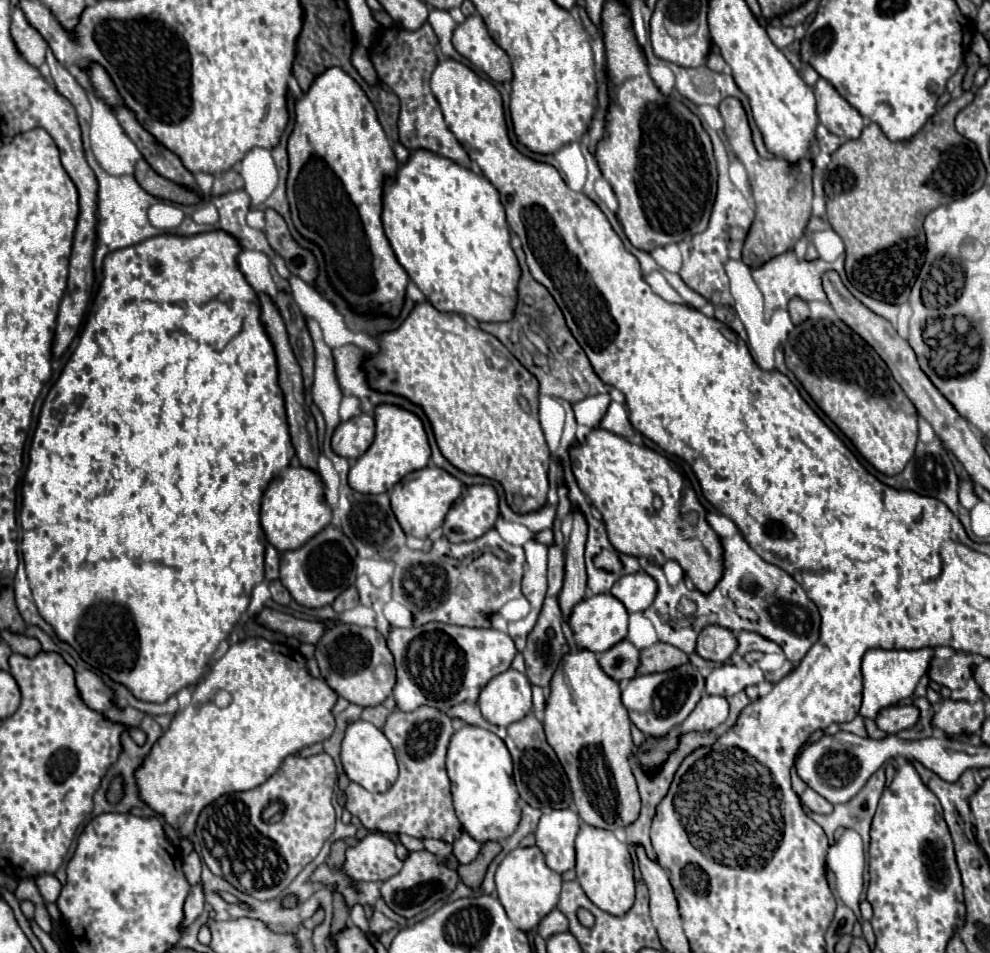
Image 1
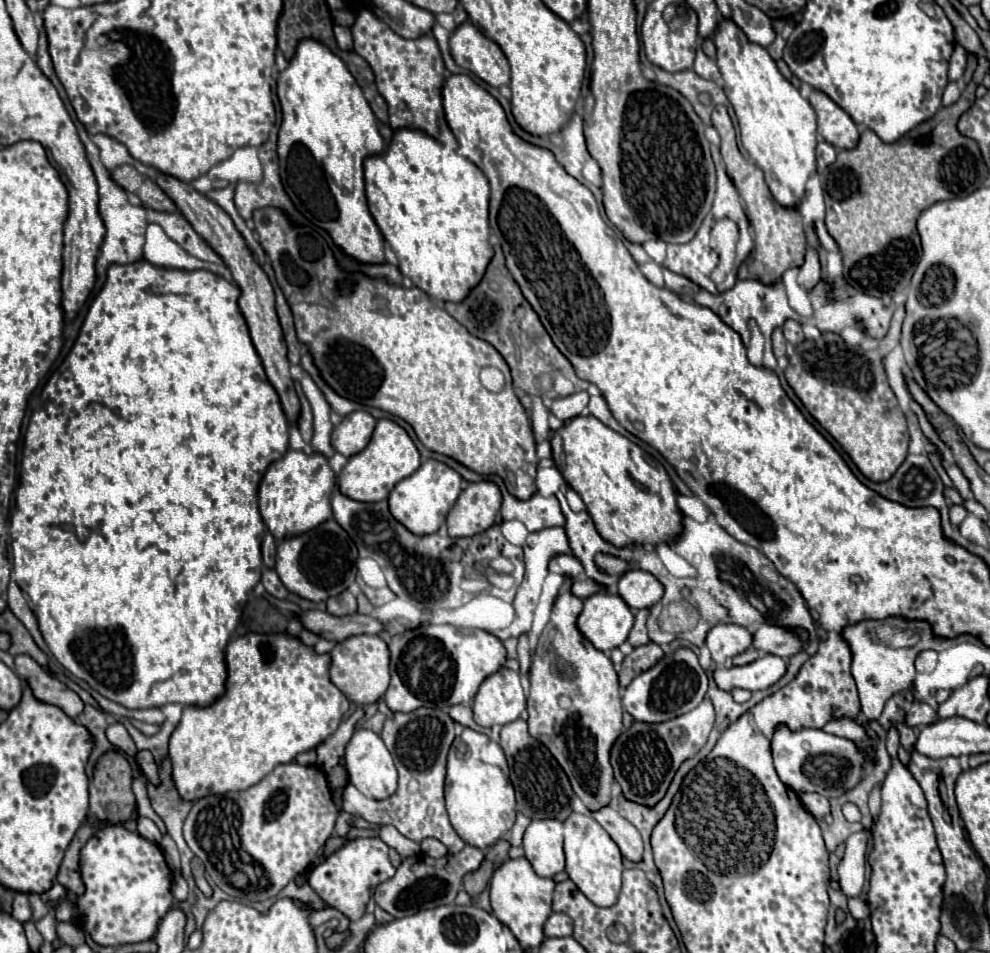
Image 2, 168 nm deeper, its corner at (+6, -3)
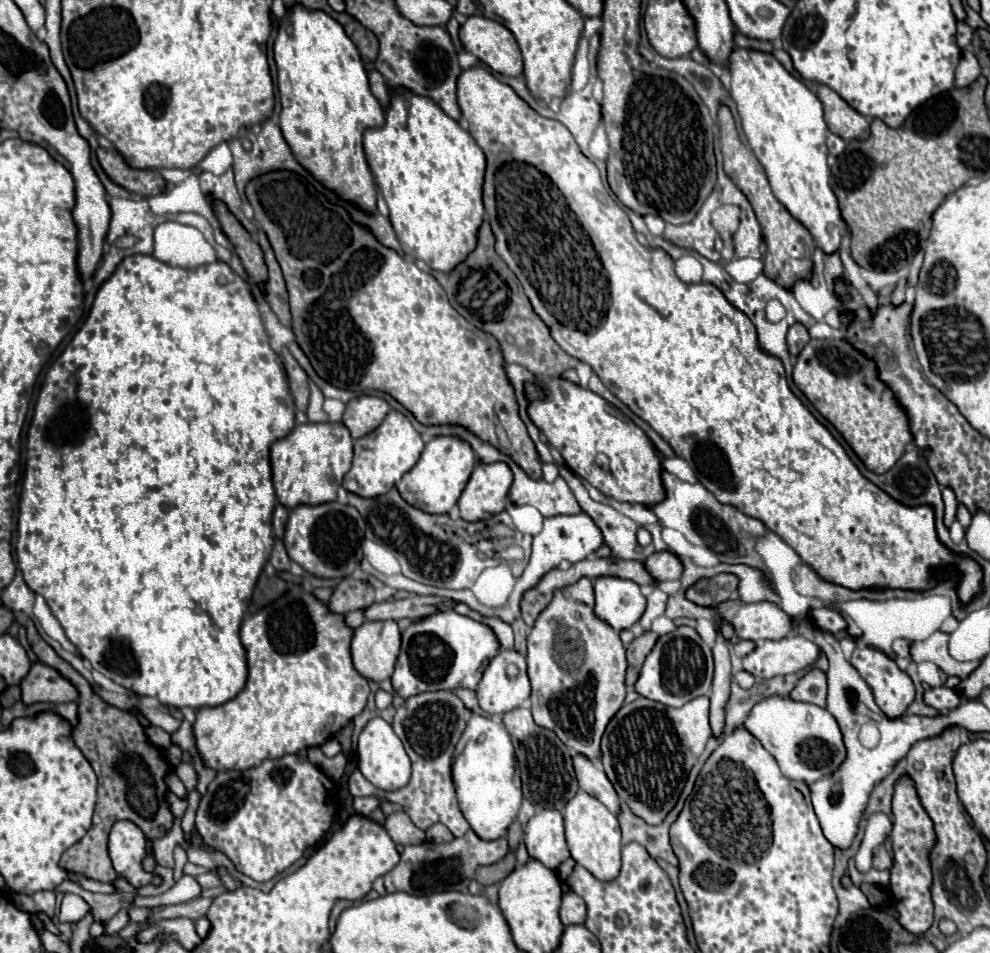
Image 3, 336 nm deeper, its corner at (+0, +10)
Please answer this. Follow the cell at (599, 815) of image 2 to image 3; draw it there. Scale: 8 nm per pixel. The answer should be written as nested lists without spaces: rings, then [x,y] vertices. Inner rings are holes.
[[[576,755],[574,757],[574,769],[576,769],[576,777],[580,783],[580,789],[586,791],[588,795],[596,797],[598,801],[602,801],[610,813],[620,815],[620,799],[618,793],[614,791],[612,783],[608,781],[606,773],[602,767],[598,767],[598,763]]]

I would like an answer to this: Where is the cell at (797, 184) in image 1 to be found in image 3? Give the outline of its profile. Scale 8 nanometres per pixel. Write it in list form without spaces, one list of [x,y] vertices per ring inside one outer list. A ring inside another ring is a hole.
[[[720,105],[718,109],[718,125],[720,125],[720,143],[722,143],[722,155],[724,155],[724,171],[730,175],[730,179],[738,185],[738,189],[748,197],[748,201],[754,207],[754,213],[758,217],[758,223],[762,227],[762,237],[766,241],[766,257],[764,257],[764,275],[776,281],[780,287],[790,289],[796,279],[812,275],[812,255],[814,255],[814,237],[812,233],[796,221],[788,209],[774,197],[770,183],[766,179],[764,167],[756,159],[750,147],[746,147],[740,141],[740,135],[736,131],[734,117],[726,105]]]

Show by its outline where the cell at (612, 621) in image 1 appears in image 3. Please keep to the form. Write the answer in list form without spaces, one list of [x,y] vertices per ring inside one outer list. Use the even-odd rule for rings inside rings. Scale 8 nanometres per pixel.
[[[598,577],[594,579],[594,595],[596,617],[612,625],[616,631],[630,629],[646,609],[646,599],[640,593],[640,587],[628,579]]]

